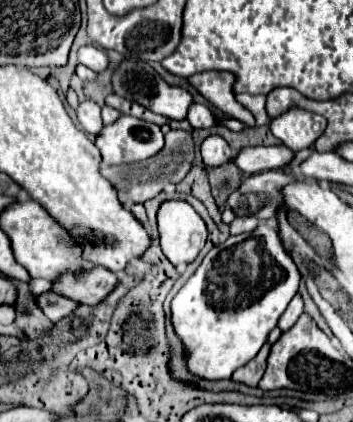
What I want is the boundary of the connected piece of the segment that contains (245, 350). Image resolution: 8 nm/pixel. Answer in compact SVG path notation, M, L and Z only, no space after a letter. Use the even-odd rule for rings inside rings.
M277 219L263 221L253 233L231 235L225 243L213 247L189 281L179 289L171 301L171 325L185 347L187 369L207 381L231 379L233 371L247 365L259 349L267 343L269 333L277 327L279 317L297 293L301 275L293 259L285 253L277 237Z

